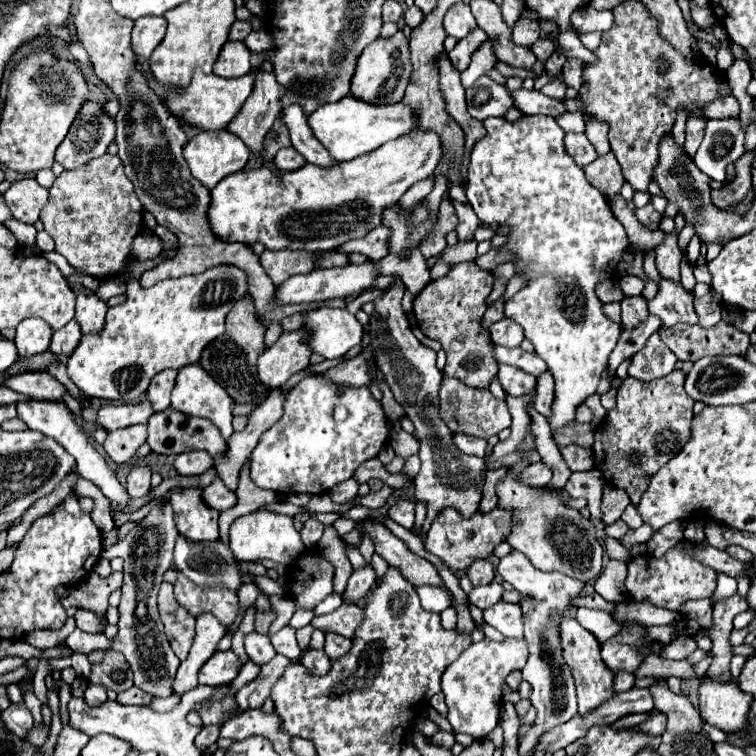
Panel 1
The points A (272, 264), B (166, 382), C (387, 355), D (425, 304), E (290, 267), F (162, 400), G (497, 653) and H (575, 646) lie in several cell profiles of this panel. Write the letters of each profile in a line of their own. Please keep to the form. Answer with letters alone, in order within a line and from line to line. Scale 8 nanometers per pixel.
A E
B F
C
D
G
H

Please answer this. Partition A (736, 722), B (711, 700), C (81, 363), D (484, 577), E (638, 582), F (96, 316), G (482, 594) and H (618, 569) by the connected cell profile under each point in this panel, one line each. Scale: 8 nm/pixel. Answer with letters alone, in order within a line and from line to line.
A B
C
D
E
F
G
H

